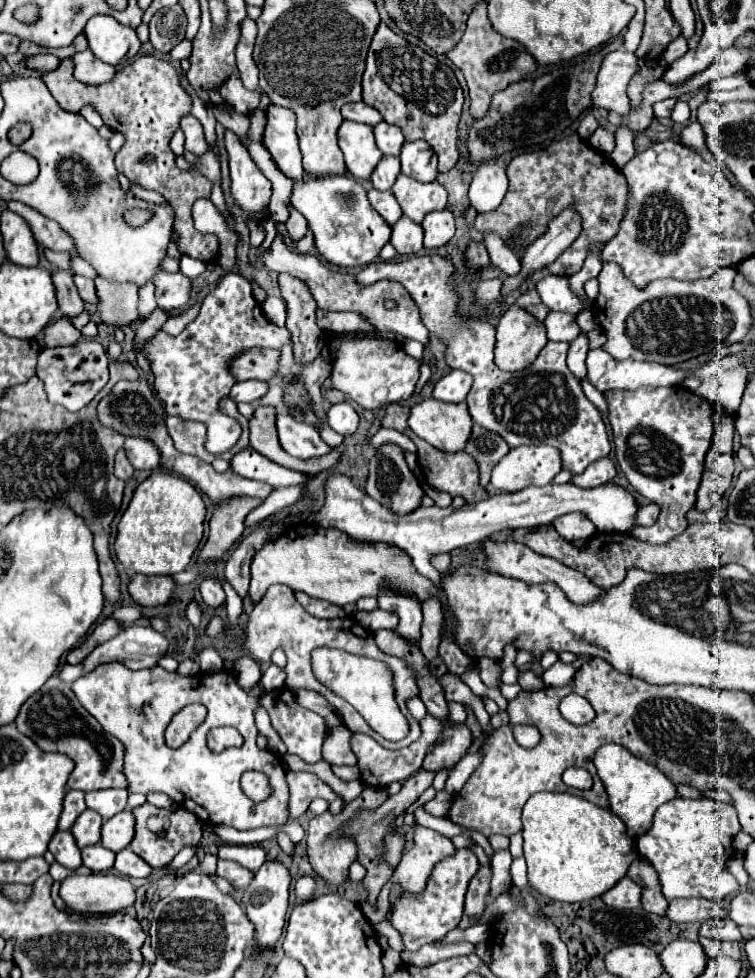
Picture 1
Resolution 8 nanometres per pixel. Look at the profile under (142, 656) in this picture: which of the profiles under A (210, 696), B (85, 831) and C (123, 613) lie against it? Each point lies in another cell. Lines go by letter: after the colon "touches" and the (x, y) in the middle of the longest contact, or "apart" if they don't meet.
A: touches (113, 662)
B: apart
C: touches (132, 624)

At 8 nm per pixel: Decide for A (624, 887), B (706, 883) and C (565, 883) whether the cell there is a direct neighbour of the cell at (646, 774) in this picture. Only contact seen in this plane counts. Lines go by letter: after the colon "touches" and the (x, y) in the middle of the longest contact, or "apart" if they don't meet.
A: apart
B: touches (653, 816)
C: touches (624, 824)

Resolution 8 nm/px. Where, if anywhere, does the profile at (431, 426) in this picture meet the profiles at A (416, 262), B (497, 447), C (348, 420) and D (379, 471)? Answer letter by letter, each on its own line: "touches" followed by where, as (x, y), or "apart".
A: touches (468, 412)
B: touches (469, 437)
C: apart
D: apart

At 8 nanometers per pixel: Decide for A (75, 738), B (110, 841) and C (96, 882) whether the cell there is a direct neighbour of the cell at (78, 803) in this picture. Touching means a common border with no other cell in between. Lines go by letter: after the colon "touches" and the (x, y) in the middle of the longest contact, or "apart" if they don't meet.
A: touches (76, 789)
B: apart
C: apart

